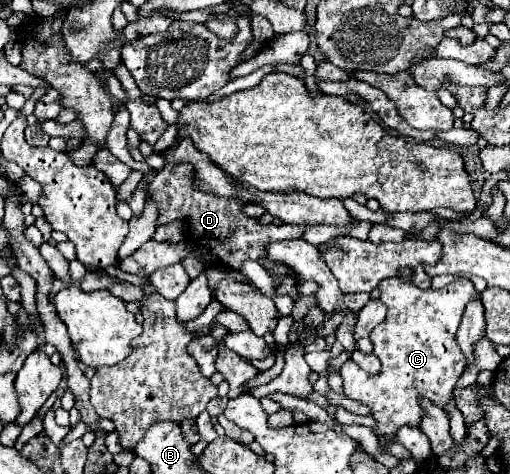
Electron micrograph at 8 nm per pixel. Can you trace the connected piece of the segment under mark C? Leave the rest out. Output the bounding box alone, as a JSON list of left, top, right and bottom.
[339,276,477,452]

